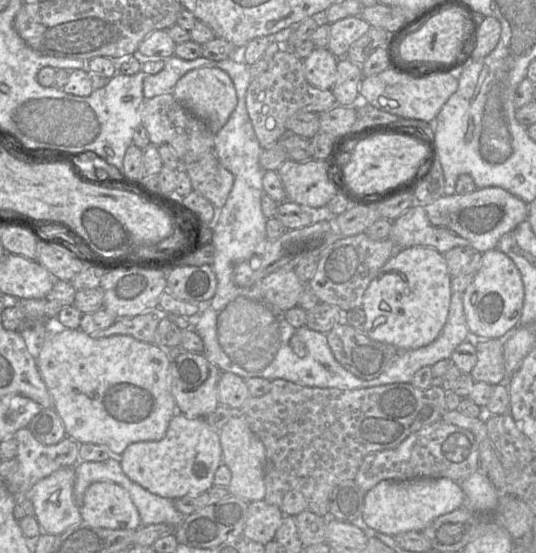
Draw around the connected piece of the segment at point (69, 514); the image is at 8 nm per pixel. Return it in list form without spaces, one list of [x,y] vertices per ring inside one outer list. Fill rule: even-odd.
[[[75,467],[59,469],[38,481],[25,495],[35,508],[34,517],[42,532],[60,535],[82,521],[74,501]]]

